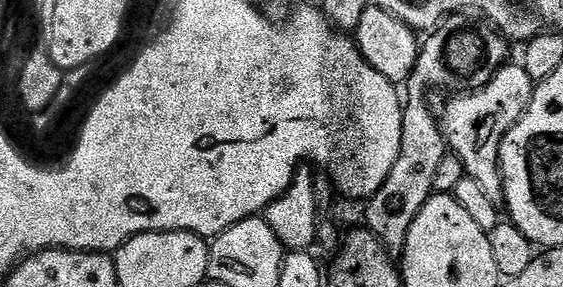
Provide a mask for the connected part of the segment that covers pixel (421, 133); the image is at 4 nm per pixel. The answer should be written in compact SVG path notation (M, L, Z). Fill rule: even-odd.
M439 27L421 42L418 62L408 82L410 94L405 94L402 110L402 138L400 155L380 191L365 202L365 228L376 235L376 239L391 255L401 254L406 246L406 236L412 227L412 219L420 215L420 207L434 193L432 178L436 175L440 159L448 151L446 140L442 138L439 122L430 114L430 109L422 105L426 89L447 89L450 95L465 95L472 89L484 87L496 71L507 64L508 42L501 33L490 29L446 29Z

